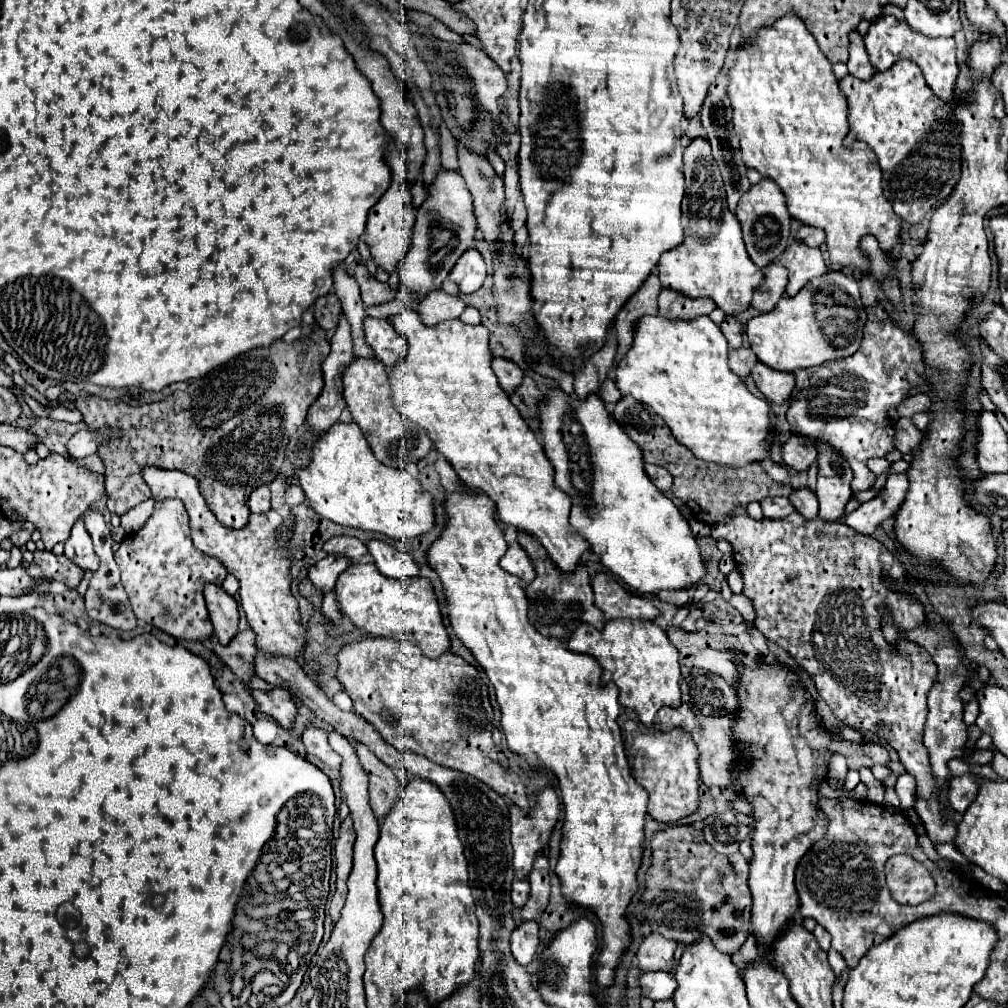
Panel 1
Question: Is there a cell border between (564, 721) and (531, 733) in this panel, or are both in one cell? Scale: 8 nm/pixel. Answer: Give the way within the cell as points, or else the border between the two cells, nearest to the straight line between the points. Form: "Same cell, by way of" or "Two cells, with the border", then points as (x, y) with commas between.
Same cell, by way of (547, 726)

